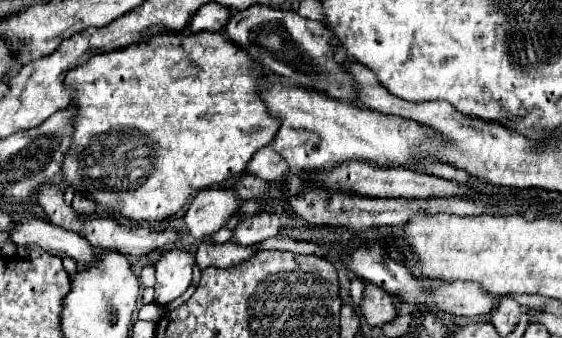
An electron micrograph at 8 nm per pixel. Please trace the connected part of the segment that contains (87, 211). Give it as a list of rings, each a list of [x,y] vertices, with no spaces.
[[[78,194],[72,200],[72,208],[74,208],[76,214],[80,214],[84,218],[90,218],[98,212],[98,206],[94,206],[94,202],[90,202],[88,198],[78,198]]]

